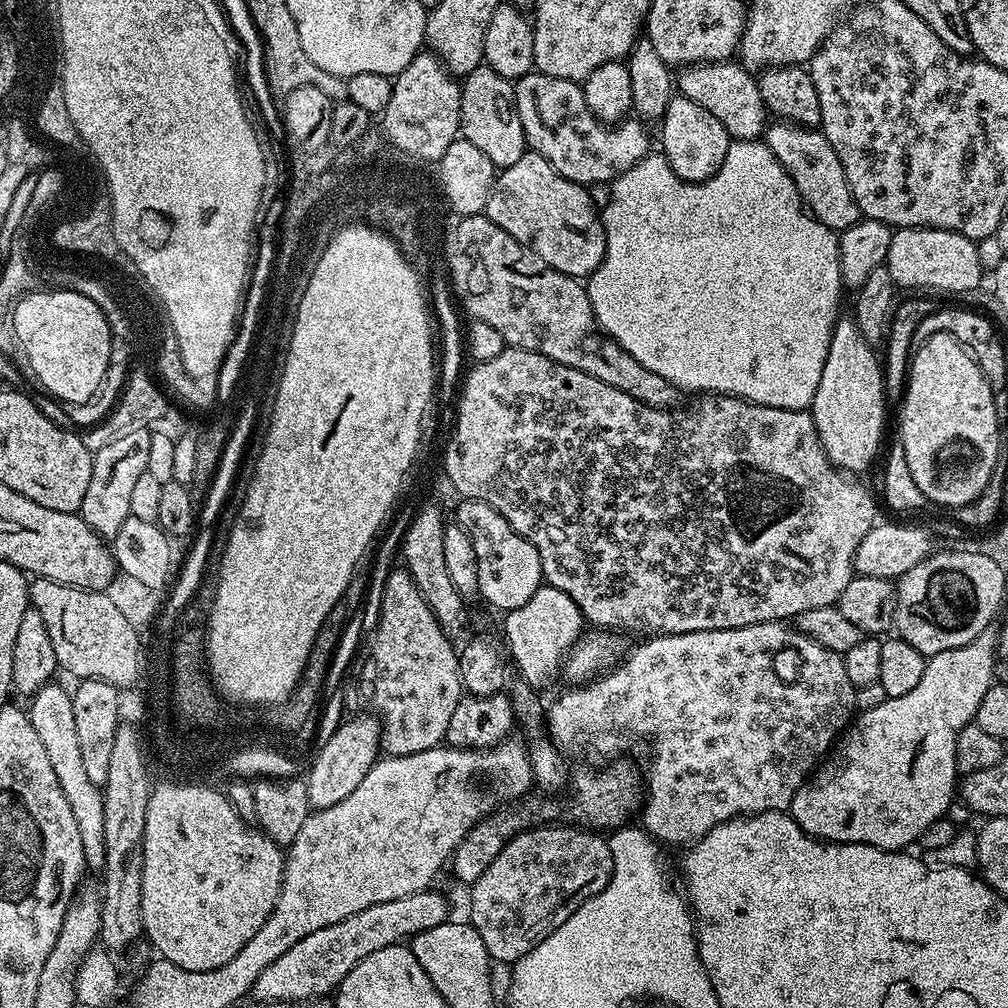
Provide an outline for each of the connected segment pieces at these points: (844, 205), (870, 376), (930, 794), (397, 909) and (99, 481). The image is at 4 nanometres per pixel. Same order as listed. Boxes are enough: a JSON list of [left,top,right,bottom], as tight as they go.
[[762,122,862,230],[811,319,884,474],[790,626,997,852],[250,891,449,1006],[78,427,152,538]]

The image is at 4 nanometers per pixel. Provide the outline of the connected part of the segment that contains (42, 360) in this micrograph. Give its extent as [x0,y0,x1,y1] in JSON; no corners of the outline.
[10,291,114,406]

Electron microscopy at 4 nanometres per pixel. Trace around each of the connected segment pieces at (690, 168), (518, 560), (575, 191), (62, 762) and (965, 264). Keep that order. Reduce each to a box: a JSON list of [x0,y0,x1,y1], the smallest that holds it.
[[659,94,730,184],[454,499,542,614],[483,150,606,278],[26,682,104,869],[886,228,986,292]]

